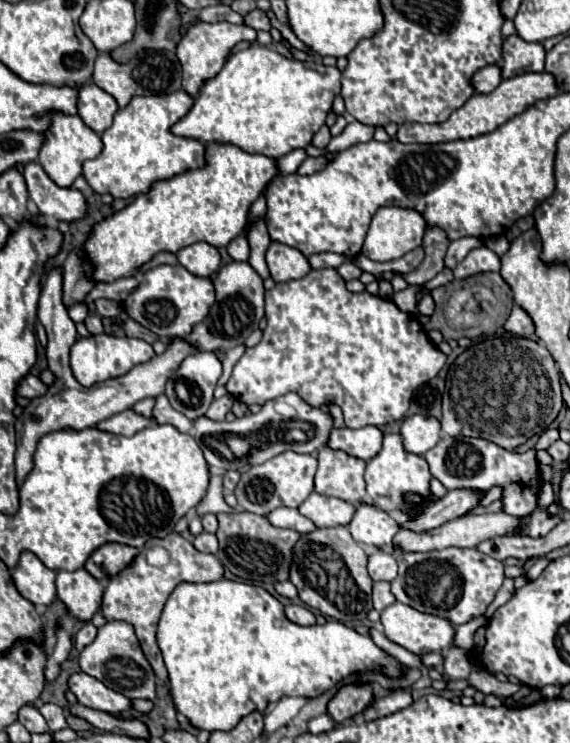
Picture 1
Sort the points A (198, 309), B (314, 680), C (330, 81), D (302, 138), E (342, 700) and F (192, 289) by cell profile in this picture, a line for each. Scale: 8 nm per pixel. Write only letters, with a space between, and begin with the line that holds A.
A F
B
C D
E

